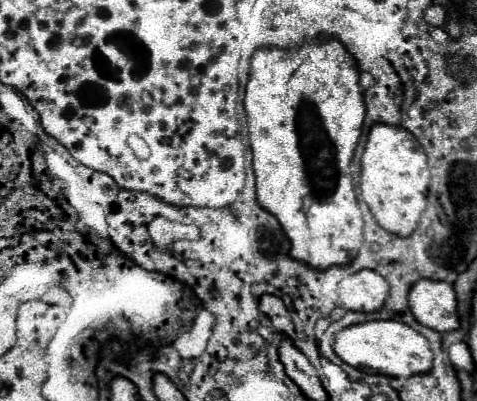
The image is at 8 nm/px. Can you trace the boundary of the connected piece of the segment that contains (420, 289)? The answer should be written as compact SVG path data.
M419 280L409 292L409 308L419 324L437 332L459 328L457 296L451 284L441 280Z

